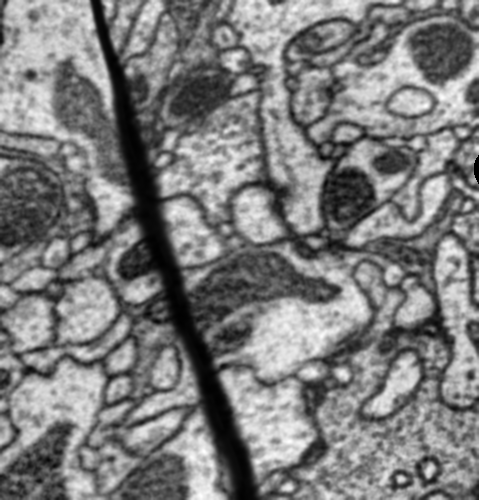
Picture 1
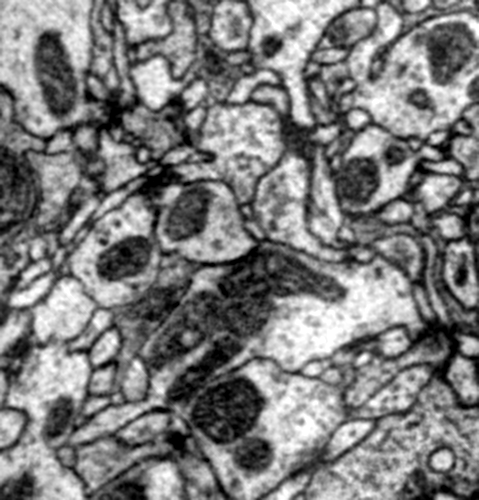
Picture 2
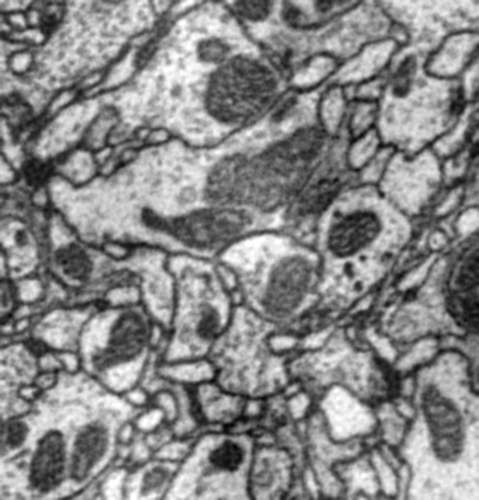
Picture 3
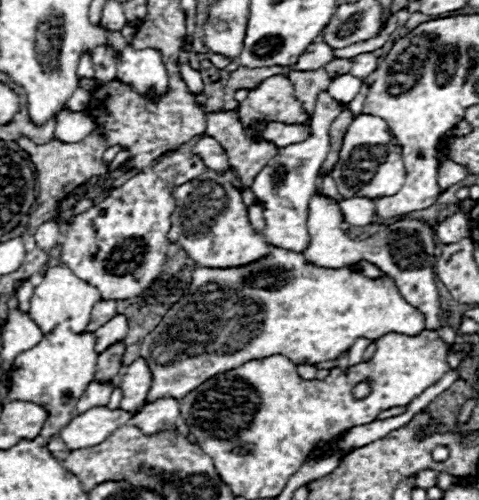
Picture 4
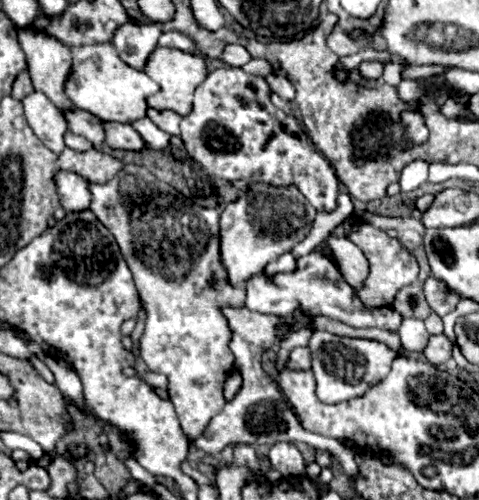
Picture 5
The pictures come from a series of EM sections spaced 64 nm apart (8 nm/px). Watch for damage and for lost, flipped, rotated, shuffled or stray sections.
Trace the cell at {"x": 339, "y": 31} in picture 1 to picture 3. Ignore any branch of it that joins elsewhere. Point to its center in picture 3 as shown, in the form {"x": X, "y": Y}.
{"x": 146, "y": 483}

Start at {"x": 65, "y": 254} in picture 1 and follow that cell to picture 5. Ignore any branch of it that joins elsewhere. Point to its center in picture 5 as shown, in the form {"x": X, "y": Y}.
{"x": 234, "y": 56}

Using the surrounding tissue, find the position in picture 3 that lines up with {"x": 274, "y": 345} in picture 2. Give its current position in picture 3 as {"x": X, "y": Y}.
{"x": 197, "y": 158}

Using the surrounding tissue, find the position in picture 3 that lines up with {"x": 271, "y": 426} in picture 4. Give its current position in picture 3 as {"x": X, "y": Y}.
{"x": 193, "y": 77}

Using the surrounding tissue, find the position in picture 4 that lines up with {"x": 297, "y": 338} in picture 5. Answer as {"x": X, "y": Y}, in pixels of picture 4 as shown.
{"x": 334, "y": 203}

